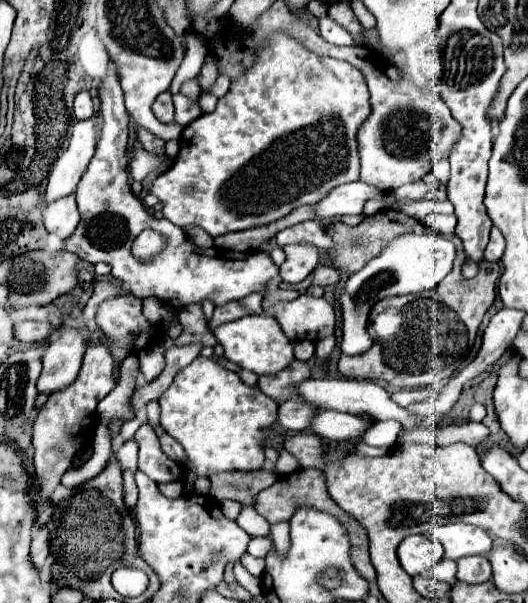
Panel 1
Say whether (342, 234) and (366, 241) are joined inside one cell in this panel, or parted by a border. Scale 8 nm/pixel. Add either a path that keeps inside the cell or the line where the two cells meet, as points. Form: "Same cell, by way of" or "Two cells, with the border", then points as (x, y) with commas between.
Same cell, by way of (354, 239)

